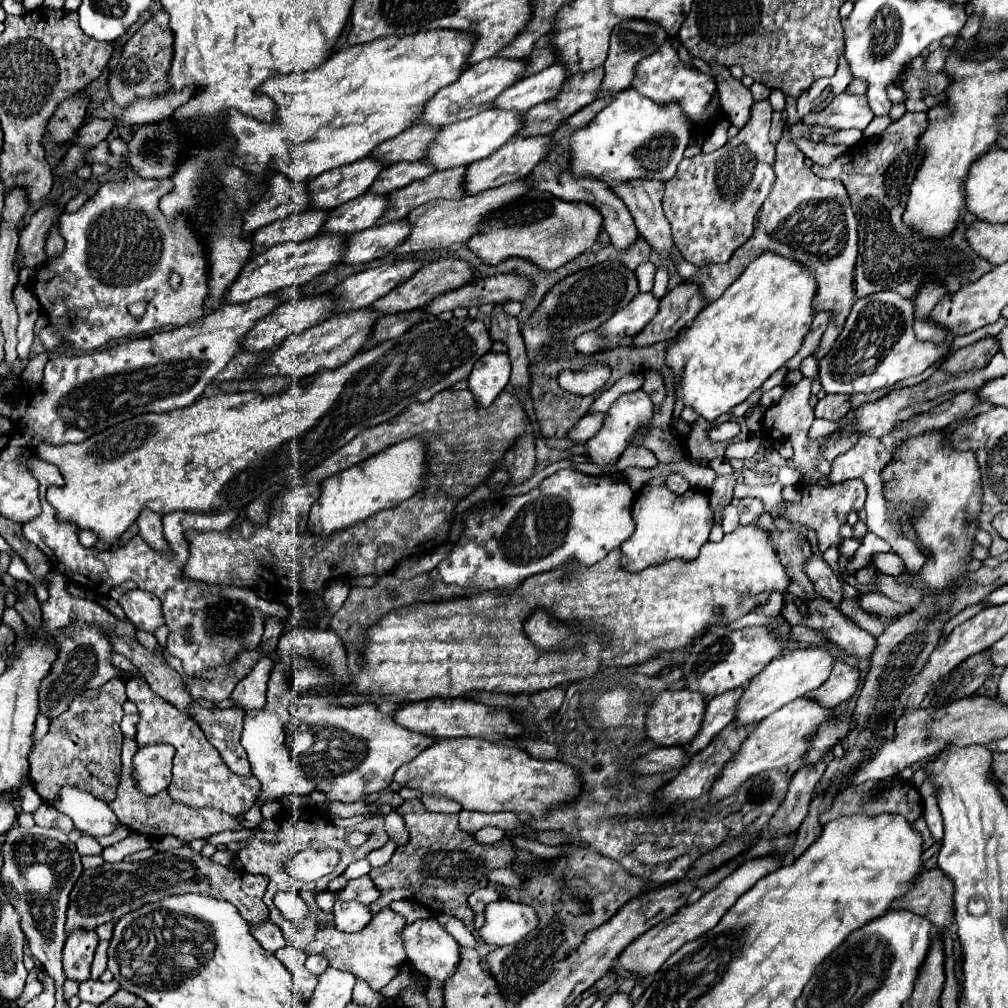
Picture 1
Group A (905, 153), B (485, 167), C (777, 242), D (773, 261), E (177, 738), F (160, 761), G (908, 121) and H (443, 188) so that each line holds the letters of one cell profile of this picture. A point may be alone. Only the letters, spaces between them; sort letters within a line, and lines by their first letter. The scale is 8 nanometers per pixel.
A G
B
C
D
E
F
H

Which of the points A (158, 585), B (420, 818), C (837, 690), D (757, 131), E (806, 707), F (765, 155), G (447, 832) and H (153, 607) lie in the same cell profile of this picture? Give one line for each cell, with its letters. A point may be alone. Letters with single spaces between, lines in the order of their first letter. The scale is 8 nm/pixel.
A
B G
C
D F
E
H

